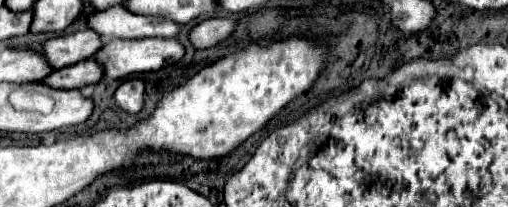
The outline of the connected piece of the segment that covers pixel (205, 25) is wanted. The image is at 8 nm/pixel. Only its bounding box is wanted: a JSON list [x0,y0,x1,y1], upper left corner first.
[191,19,237,49]

